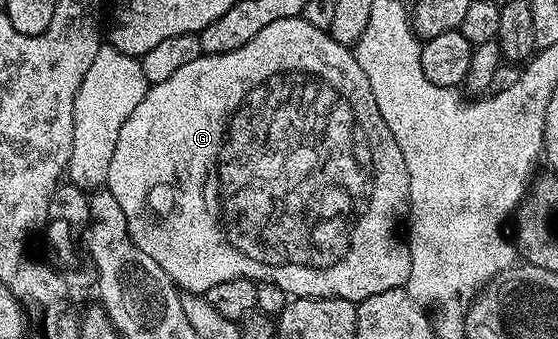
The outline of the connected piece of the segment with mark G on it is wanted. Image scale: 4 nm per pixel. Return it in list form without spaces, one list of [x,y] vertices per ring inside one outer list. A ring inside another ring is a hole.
[[[301,17],[272,21],[270,25],[265,25],[265,29],[261,29],[261,33],[257,33],[257,37],[253,37],[253,41],[249,41],[249,45],[241,45],[241,49],[233,49],[233,53],[199,55],[197,61],[192,61],[189,65],[177,69],[177,73],[173,73],[173,77],[169,77],[169,81],[150,84],[141,105],[137,105],[137,109],[133,109],[129,121],[125,121],[125,125],[121,125],[121,133],[117,133],[117,149],[113,149],[113,161],[109,161],[109,173],[105,187],[113,197],[117,197],[117,205],[121,205],[121,213],[125,213],[127,235],[133,241],[133,245],[137,245],[137,249],[141,249],[141,253],[153,257],[153,261],[157,261],[157,265],[161,265],[161,269],[165,269],[165,273],[183,293],[203,295],[209,289],[213,289],[213,285],[221,285],[221,281],[254,279],[256,283],[281,285],[281,289],[285,289],[288,296],[296,299],[343,298],[358,305],[371,294],[403,287],[409,277],[411,254],[404,236],[401,234],[401,224],[408,214],[411,202],[409,197],[409,169],[405,169],[405,157],[401,157],[401,149],[397,149],[397,141],[393,141],[393,133],[389,133],[389,125],[385,125],[385,120],[381,117],[380,110],[377,109],[377,102],[376,98],[373,97],[369,77],[365,75],[365,71],[356,61],[354,50],[346,43],[338,43],[328,32],[317,29],[317,25],[309,25],[309,21],[305,21]]]

